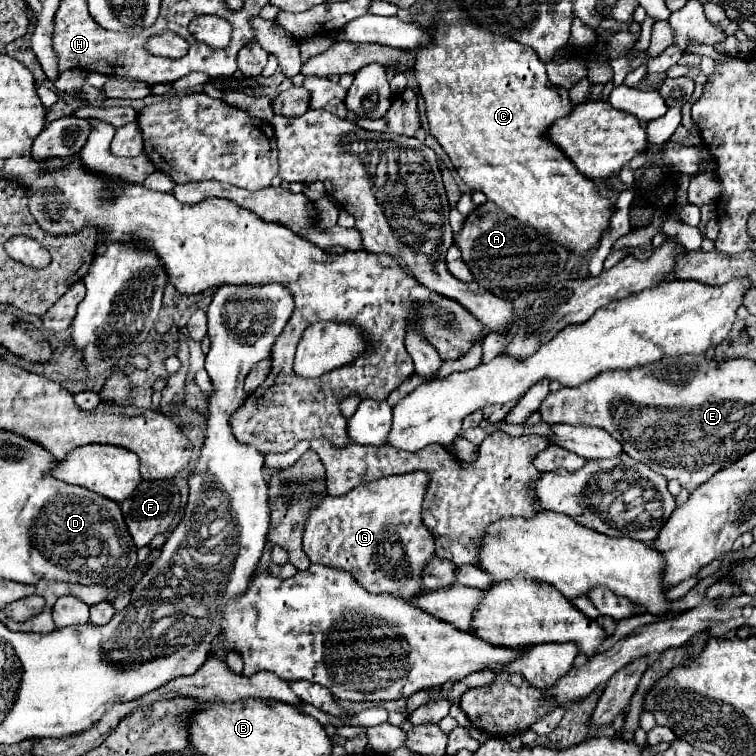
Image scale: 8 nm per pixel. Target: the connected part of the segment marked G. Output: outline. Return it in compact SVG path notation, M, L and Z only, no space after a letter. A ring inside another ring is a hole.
M411 472L401 476L387 476L375 482L365 482L343 496L323 494L319 502L309 508L305 530L303 530L303 550L313 564L323 564L331 568L355 570L355 578L365 586L365 590L375 594L393 594L407 602L413 602L423 592L423 568L435 554L433 534L421 522L421 502L427 488L425 472Z

